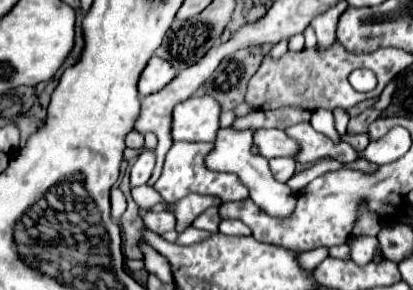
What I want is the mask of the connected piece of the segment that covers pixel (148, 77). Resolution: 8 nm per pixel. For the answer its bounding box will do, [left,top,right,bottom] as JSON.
[138,57,176,97]

